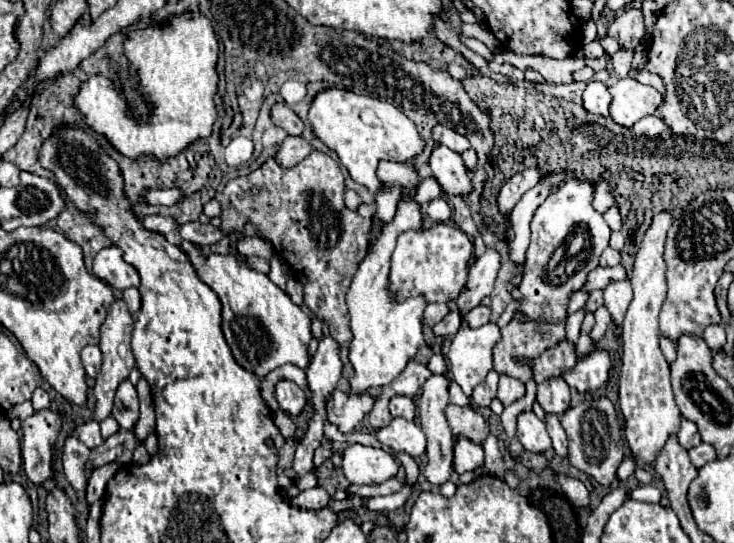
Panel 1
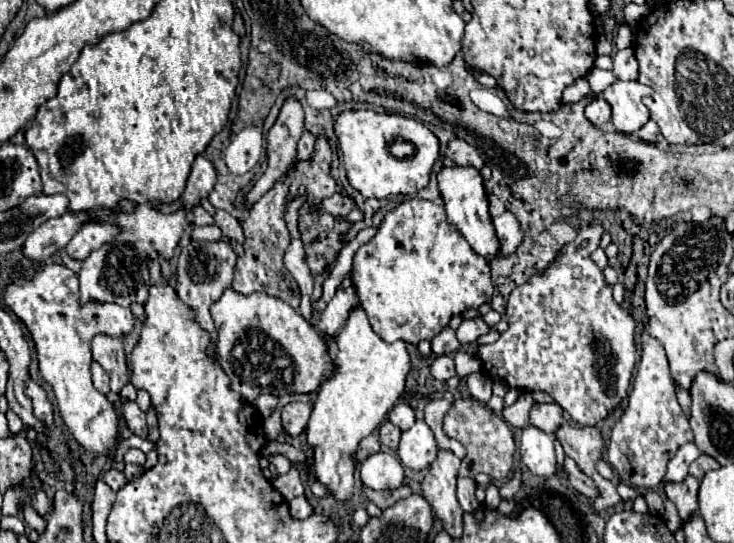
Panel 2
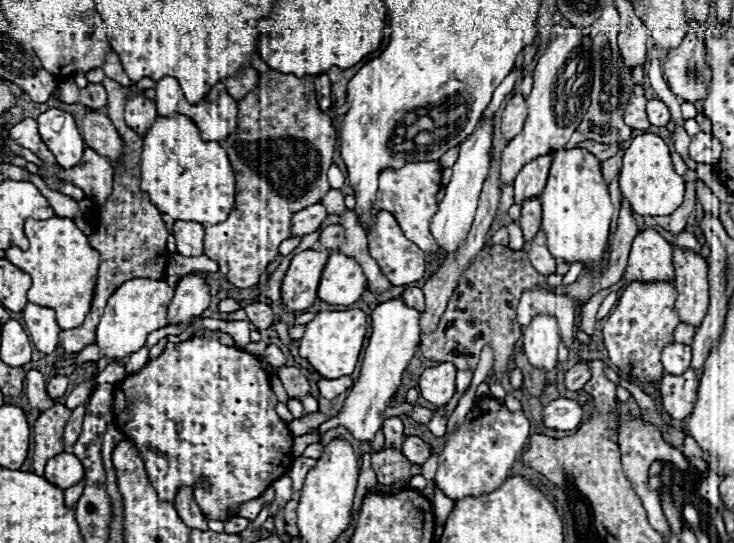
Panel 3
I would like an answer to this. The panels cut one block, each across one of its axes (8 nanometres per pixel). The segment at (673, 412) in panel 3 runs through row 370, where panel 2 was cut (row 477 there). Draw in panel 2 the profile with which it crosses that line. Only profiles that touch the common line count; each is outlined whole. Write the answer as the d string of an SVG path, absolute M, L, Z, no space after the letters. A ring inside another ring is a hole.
M690 474L682 482L664 482L666 496L676 504L682 522L698 514L698 486L700 482Z

